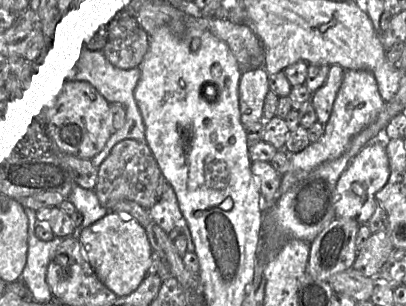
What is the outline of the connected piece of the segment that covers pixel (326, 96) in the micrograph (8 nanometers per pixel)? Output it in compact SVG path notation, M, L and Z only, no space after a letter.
M338 65L329 66L329 71L323 85L312 93L312 103L317 121L326 124L332 111L333 103L343 80L344 69Z

